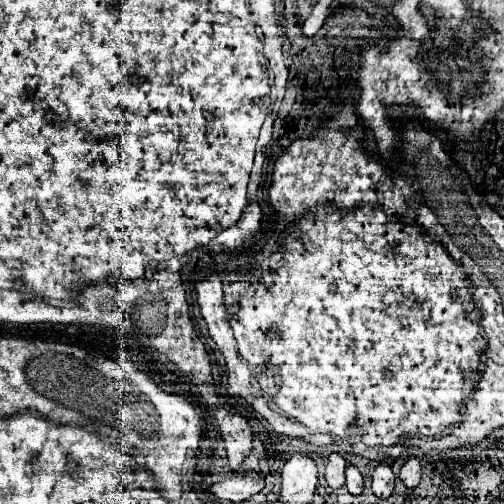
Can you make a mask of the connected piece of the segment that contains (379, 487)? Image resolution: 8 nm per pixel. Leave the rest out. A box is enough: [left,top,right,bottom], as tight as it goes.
[372,462,394,498]

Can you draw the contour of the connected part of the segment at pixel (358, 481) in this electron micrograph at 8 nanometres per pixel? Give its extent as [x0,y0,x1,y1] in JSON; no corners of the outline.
[346,464,364,494]

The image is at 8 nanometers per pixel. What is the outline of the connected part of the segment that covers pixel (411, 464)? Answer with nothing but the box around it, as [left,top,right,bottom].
[400,456,420,488]

